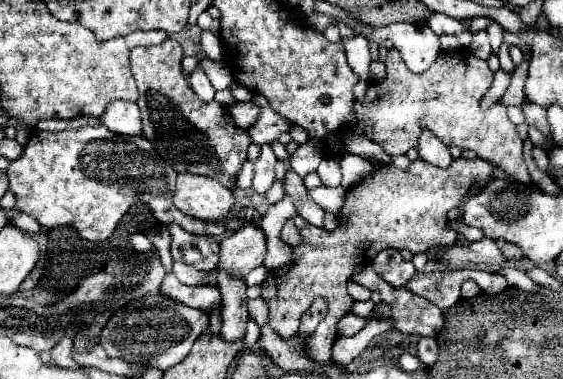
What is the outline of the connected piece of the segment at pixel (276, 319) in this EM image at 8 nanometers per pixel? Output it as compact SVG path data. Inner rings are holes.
M480 157L454 159L446 169L434 167L422 159L416 159L406 171L390 165L378 167L370 177L348 189L338 227L328 233L314 233L314 225L304 227L300 231L302 243L294 249L292 261L284 269L272 271L264 281L262 299L270 309L268 325L280 337L294 337L298 333L300 317L306 313L312 301L316 297L324 297L328 301L328 313L312 333L308 341L308 353L316 361L326 363L338 337L336 323L340 317L350 313L354 305L354 299L346 289L352 267L368 263L368 259L372 259L380 249L388 247L420 253L432 249L434 245L452 245L456 241L456 231L446 227L446 213L454 207L462 209L462 205L468 201L470 189L490 181L494 169L496 167L490 161Z

